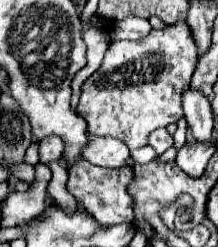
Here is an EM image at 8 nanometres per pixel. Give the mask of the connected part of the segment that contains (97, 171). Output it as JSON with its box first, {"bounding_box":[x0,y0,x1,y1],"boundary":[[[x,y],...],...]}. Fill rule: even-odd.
{"bounding_box":[68,161,134,225],"boundary":[[[82,161],[82,163],[78,163],[78,167],[70,169],[68,191],[72,195],[78,195],[80,205],[86,211],[90,211],[102,225],[132,224],[132,221],[134,221],[134,201],[128,193],[128,185],[133,178],[134,167],[130,167],[130,165],[111,169]],[[88,183],[96,183],[96,185],[88,185]]]}

